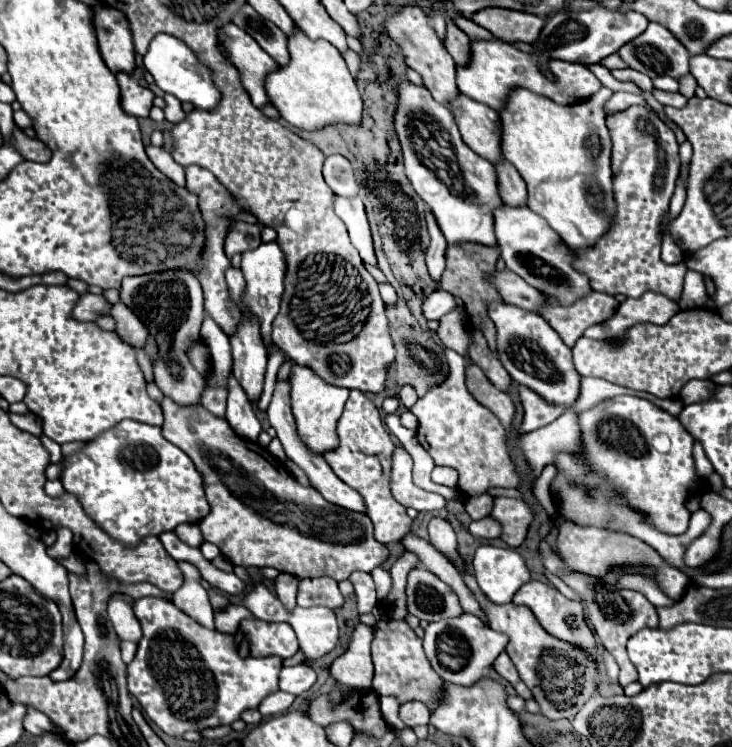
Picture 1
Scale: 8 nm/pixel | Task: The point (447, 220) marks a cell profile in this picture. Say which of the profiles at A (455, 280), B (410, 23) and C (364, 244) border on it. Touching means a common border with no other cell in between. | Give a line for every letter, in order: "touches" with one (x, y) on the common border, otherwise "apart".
A: touches (475, 243)
B: touches (434, 97)
C: apart

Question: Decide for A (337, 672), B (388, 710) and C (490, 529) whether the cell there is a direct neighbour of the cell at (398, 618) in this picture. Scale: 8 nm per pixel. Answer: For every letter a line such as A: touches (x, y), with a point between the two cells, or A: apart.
A: touches (371, 657)
B: touches (392, 695)
C: apart

